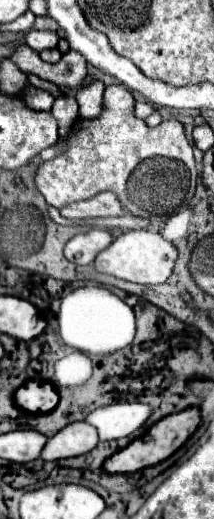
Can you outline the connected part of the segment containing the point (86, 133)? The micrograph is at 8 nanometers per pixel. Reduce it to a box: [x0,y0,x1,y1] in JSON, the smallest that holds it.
[36,85,198,217]

